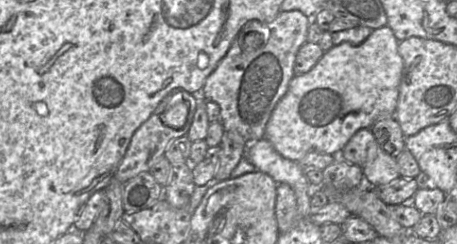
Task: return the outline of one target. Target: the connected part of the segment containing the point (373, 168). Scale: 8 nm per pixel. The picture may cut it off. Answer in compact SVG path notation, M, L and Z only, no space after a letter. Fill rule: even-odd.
M372 143L367 150L367 160L362 167L364 183L377 187L400 177L395 158L388 155L378 144Z

